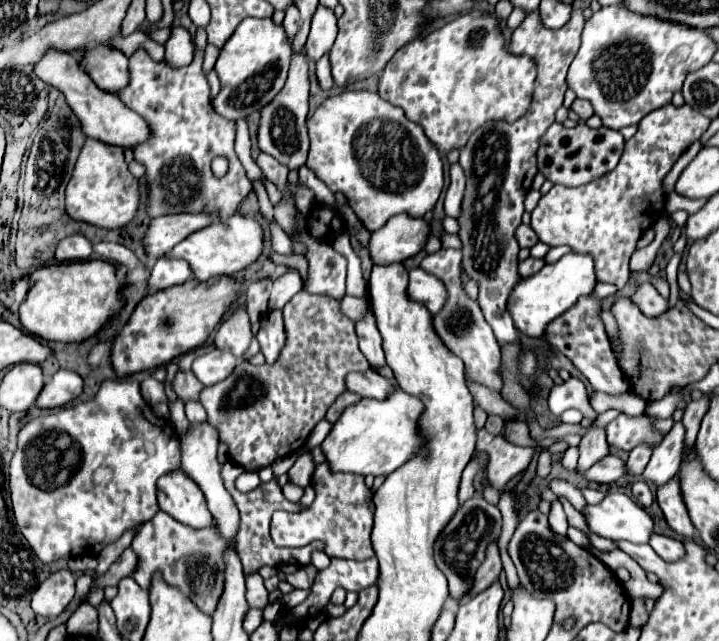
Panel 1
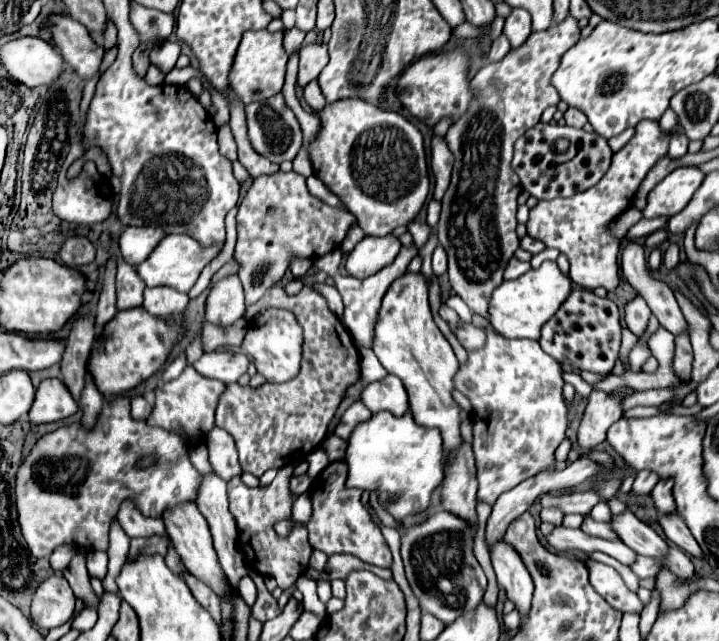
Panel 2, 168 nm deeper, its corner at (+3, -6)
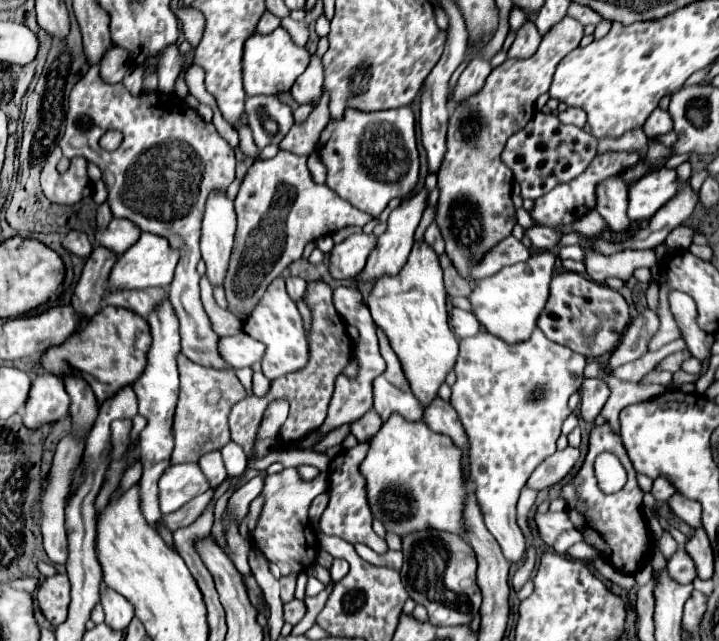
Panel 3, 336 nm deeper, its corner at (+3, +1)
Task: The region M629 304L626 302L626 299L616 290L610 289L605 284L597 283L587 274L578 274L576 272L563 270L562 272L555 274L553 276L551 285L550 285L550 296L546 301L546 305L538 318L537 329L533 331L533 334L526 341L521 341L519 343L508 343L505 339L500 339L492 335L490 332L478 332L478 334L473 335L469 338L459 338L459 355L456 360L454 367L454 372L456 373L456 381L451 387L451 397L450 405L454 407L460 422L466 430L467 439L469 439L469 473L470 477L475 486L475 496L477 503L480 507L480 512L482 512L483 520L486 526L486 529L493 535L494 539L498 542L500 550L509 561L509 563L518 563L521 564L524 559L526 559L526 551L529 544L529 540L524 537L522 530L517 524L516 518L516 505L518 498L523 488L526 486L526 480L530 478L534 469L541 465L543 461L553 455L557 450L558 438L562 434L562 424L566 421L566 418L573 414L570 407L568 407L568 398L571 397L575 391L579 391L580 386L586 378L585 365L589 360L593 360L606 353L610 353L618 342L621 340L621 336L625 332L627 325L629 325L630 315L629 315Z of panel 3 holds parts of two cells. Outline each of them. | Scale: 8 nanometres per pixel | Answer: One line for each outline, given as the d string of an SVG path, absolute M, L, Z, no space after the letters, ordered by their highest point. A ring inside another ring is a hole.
M563 270L553 276L550 285L550 296L546 301L540 318L538 318L537 328L541 329L548 339L579 353L587 361L593 360L606 355L606 353L610 353L618 345L627 325L631 322L628 311L629 304L618 291L610 289L605 284L593 281L587 274Z
M539 328L529 339L519 343L508 343L490 332L459 338L459 355L454 367L456 381L451 387L449 402L458 413L469 439L469 473L486 529L496 539L509 563L521 564L526 559L529 544L516 521L519 495L534 469L557 450L562 424L573 414L568 407L568 398L582 386L587 362L579 353L548 339Z

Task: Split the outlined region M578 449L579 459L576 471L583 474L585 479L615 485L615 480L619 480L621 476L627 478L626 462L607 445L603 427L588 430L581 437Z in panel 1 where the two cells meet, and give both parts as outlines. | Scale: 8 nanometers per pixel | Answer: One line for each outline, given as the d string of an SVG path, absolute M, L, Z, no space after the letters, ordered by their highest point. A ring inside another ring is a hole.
M603 427L588 430L581 437L578 449L579 459L576 471L581 474L588 471L594 464L600 463L601 459L604 459L612 451L612 448L607 445Z
M611 451L608 456L601 459L600 463L594 464L583 474L584 478L597 483L607 483L615 485L615 480L619 480L621 476L627 478L628 468L626 462Z

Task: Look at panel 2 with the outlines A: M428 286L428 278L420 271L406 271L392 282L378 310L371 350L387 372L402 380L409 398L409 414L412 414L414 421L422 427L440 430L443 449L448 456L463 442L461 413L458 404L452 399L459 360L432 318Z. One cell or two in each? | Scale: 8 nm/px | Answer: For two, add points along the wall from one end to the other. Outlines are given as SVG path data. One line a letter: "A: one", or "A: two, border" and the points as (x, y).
A: one

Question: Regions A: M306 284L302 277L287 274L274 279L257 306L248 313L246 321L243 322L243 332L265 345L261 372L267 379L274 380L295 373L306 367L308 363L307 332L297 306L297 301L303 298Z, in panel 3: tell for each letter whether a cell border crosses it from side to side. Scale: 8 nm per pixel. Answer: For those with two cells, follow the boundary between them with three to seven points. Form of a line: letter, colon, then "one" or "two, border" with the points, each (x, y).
A: two, border (284, 276), (285, 290), (296, 301)

